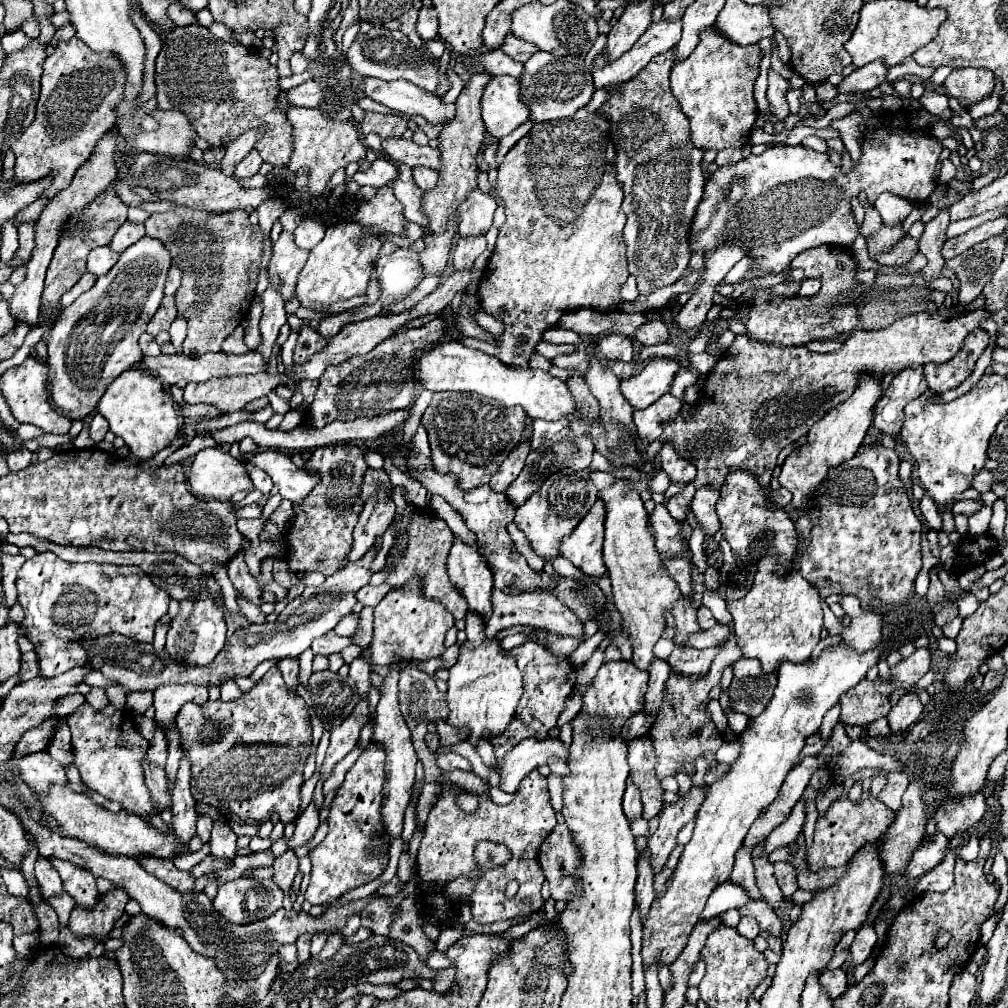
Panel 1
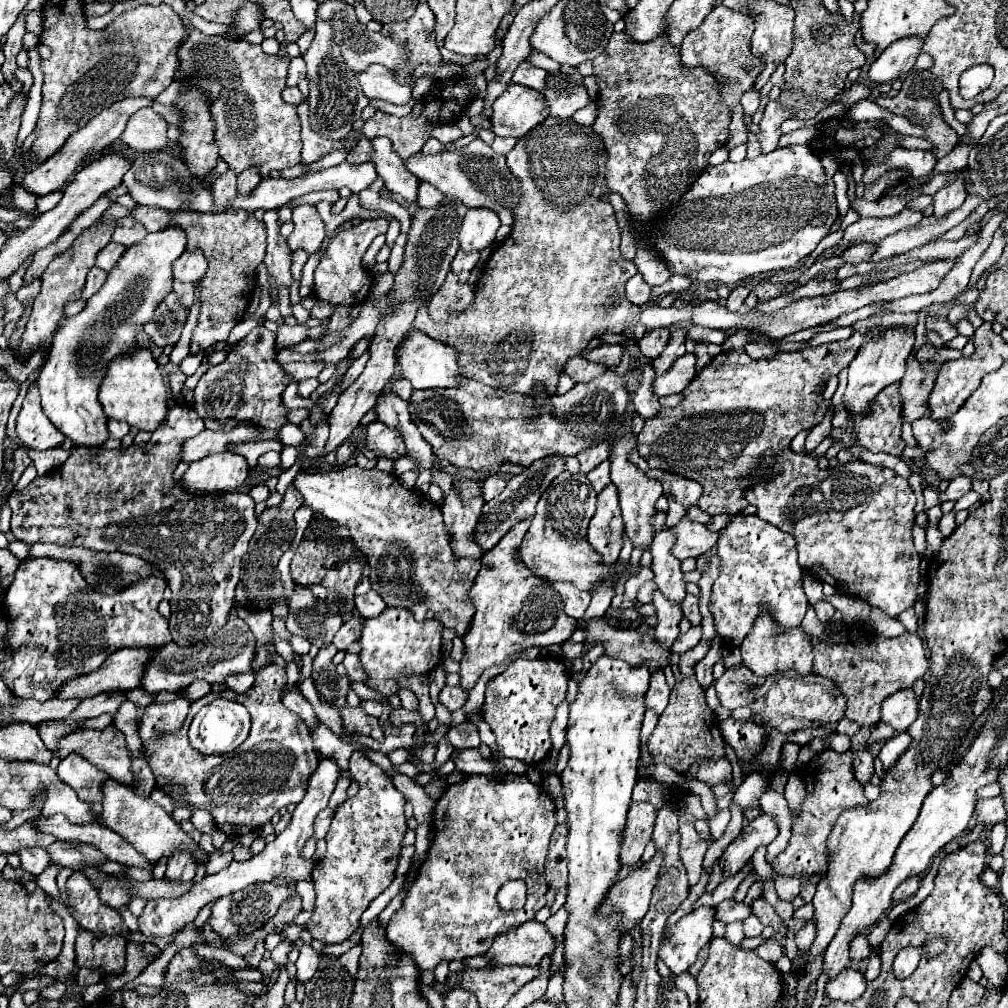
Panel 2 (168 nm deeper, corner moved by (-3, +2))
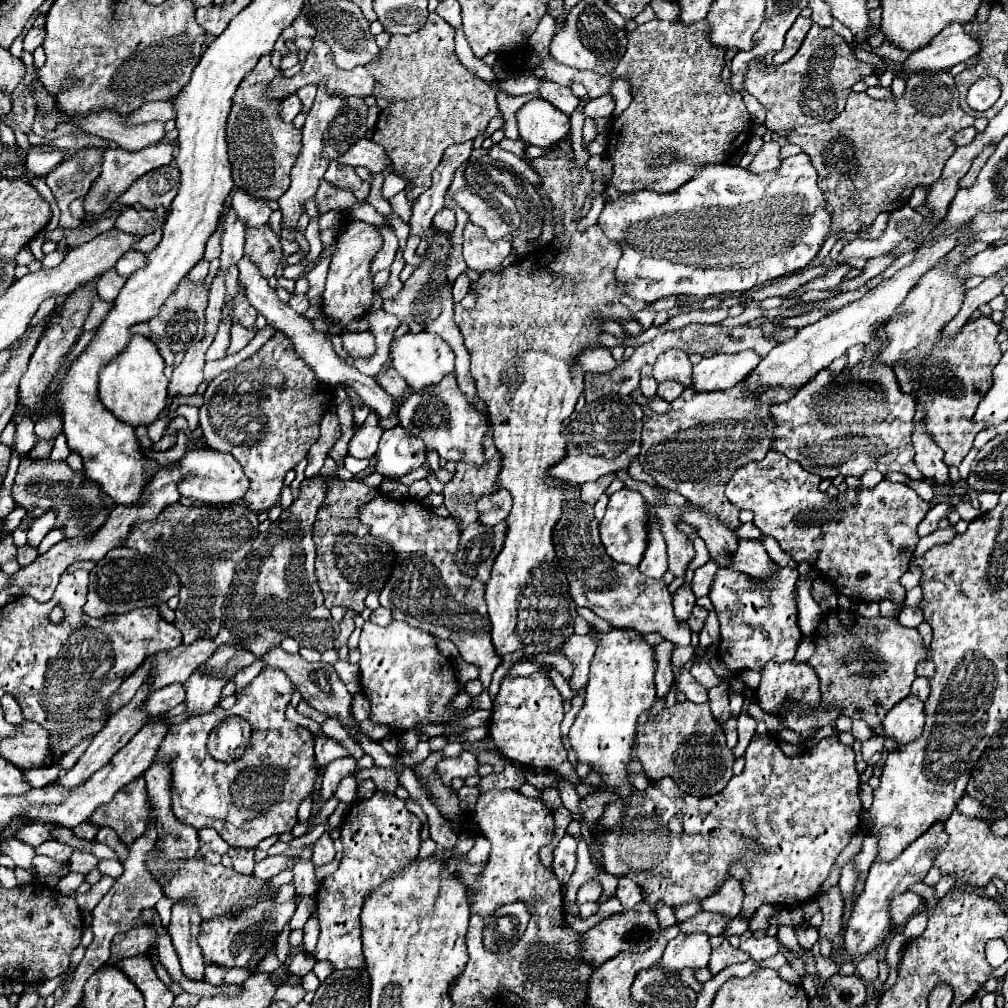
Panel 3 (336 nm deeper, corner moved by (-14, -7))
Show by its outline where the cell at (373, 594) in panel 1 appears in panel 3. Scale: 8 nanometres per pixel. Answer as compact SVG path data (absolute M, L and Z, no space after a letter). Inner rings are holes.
M378 607L378 609L374 609L374 611L372 611L370 621L372 621L372 623L376 623L376 625L386 627L386 625L392 621L392 611L390 611L390 609L386 609L386 607Z

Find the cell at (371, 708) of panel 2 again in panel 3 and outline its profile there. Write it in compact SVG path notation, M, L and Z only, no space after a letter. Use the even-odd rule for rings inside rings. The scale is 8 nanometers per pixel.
M354 693L354 705L352 705L352 713L358 721L370 719L370 701L364 693Z

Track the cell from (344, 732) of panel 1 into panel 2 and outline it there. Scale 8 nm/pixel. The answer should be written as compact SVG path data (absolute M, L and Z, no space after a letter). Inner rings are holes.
M321 758L319 768L315 770L315 774L309 780L307 786L307 794L305 798L297 804L295 812L293 812L293 820L291 824L273 840L265 846L265 850L257 856L253 856L247 862L231 862L231 866L227 866L225 870L205 876L201 882L195 882L191 886L191 890L179 898L157 898L157 900L149 900L143 914L137 918L139 920L139 928L145 936L171 936L175 932L179 932L179 928L185 928L187 924L191 924L199 910L203 906L207 906L209 902L215 902L223 896L231 896L251 884L259 884L259 882L271 882L275 878L291 878L291 880L311 880L311 870L315 866L313 860L305 860L301 856L301 850L305 846L305 842L313 836L313 820L315 816L327 808L329 796L335 790L335 782L339 776L339 766L337 762L333 762L331 758Z

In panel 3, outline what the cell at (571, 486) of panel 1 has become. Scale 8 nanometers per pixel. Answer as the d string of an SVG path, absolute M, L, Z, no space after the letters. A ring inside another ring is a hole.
M582 499L566 501L562 517L554 525L554 549L564 567L570 583L570 595L578 607L588 607L598 617L610 621L614 627L632 627L640 633L658 631L676 645L690 645L690 627L678 623L672 611L672 595L662 579L650 579L640 573L638 567L618 565L608 559L600 543L598 521L594 517L594 505Z

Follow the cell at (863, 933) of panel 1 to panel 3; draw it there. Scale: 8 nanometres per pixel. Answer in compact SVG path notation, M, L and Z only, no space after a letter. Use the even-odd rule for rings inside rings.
M874 955L862 957L862 959L856 963L856 969L858 969L858 975L860 975L866 983L872 983L874 979L878 979L878 959L876 959Z

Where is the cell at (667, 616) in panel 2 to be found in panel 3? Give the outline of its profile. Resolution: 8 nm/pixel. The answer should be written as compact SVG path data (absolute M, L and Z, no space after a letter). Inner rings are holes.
M684 583L676 591L676 595L674 595L674 613L676 613L676 617L682 623L686 623L688 617L690 617L690 613L692 613L692 607L694 605L696 605L696 597L694 597L694 593L690 589L690 583Z

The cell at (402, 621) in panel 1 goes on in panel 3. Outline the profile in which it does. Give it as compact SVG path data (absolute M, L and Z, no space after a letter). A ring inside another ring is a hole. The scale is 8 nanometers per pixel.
M366 621L358 649L362 655L360 683L372 703L372 721L388 725L392 731L408 731L424 721L444 723L460 717L448 713L448 705L458 693L454 663L440 653L434 635L400 621L386 627Z

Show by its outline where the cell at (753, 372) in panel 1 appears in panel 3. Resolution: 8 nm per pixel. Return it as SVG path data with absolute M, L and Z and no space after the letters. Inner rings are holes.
M746 379L728 391L692 393L692 389L686 387L668 413L652 413L652 417L644 417L642 429L640 461L646 473L650 473L660 487L676 491L690 503L716 513L730 529L740 525L740 509L726 499L726 481L730 481L734 469L750 461L760 461L774 445L772 403L764 403L760 393L746 393L750 393Z

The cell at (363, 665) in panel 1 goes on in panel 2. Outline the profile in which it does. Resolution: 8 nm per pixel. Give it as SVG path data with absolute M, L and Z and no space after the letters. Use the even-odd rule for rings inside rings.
M361 706L343 708L341 718L343 718L343 732L345 734L353 734L353 732L355 734L365 734L365 736L371 736L371 738L375 738L379 742L385 738L383 730L379 726L379 720L373 718L373 716L367 716Z

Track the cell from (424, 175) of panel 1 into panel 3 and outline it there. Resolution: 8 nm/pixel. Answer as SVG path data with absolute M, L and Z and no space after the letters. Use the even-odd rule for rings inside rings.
M444 207L442 211L438 211L438 213L434 215L432 225L434 225L438 231L452 233L452 231L454 231L454 225L456 225L456 215L454 215L454 211L448 209L448 207Z

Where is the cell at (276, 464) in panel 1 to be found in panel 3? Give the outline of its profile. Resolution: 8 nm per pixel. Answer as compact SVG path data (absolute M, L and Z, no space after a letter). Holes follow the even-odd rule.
M382 493L374 495L368 503L358 507L358 519L370 527L370 535L376 539L382 539L392 547L394 553L394 565L390 571L390 577L380 593L380 605L390 607L396 621L404 621L412 627L426 629L428 633L434 633L438 639L450 639L456 643L460 657L468 663L474 663L480 667L480 681L482 687L488 689L490 679L500 657L494 657L494 647L490 645L490 619L486 611L486 599L484 599L484 583L478 579L472 579L464 575L454 559L460 547L460 527L452 517L438 517L430 507L424 507L416 499L390 499Z

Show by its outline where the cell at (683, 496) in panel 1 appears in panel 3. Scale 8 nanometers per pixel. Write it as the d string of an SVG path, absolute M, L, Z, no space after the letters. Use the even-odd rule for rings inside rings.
M742 523L742 525L734 531L734 535L742 537L742 539L760 539L760 537L762 537L762 533L758 531L758 527L756 527L754 523Z

